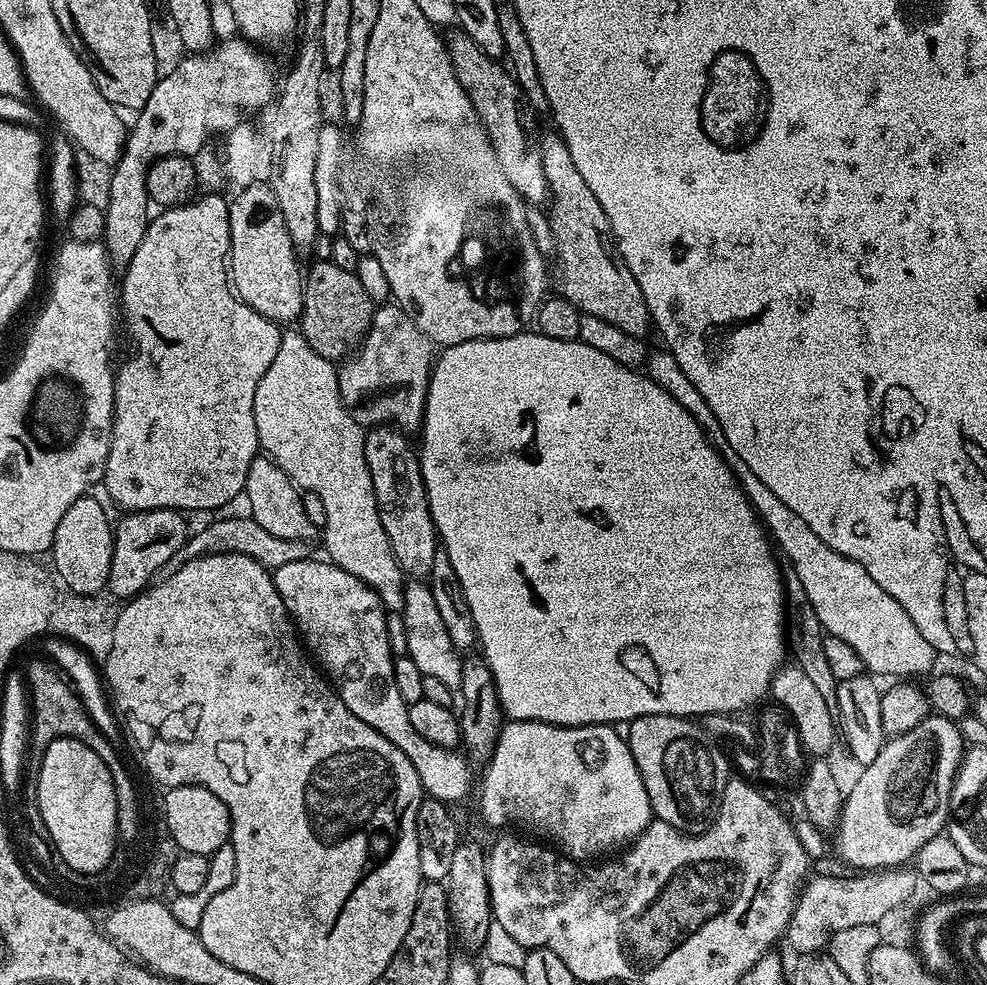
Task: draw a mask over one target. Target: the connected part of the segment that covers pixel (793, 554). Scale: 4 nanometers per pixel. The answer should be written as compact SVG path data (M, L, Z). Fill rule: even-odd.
M663 346L653 347L648 354L646 375L655 384L662 386L662 390L666 390L666 394L670 394L670 398L682 406L682 410L695 418L698 426L702 426L711 440L713 448L723 450L724 459L739 480L740 489L748 495L752 508L760 517L760 523L764 525L779 553L781 550L793 568L794 577L801 583L823 631L834 638L842 638L842 642L851 646L873 677L900 678L903 672L931 673L932 663L938 659L937 650L930 646L930 642L926 642L926 638L922 638L910 614L906 614L906 610L902 610L902 606L898 606L898 602L894 602L894 598L890 598L890 594L886 594L886 590L882 590L882 586L878 586L878 582L874 582L874 578L870 578L870 574L858 566L858 562L830 550L830 546L826 546L826 542L822 542L822 538L818 538L818 534L814 534L814 530L810 530L810 526L806 526L806 522L802 522L802 518L798 518L798 514L794 514L794 510L790 510L790 506L786 506L786 502L782 502L774 490L767 488L762 478L758 478L758 474L754 474L754 470L750 470L750 466L746 466L738 454L734 454L734 450L728 447L718 418L714 418L714 410L706 406L706 398L702 398L694 382L686 378L674 354Z

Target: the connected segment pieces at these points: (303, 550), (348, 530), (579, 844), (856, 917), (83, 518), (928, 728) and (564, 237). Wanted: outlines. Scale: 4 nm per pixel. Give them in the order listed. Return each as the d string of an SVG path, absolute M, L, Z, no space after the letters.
M251 515L228 516L225 520L216 520L208 524L200 533L189 535L185 540L182 550L168 563L167 571L176 572L182 565L199 556L206 556L210 552L233 552L234 554L246 554L254 558L263 568L275 570L278 566L286 566L286 562L298 562L309 559L309 541L294 542L290 538L274 538L265 528L258 526L258 522L252 520Z
M288 331L281 335L278 354L274 354L270 370L262 374L258 390L254 390L254 426L258 430L260 452L282 466L297 488L322 498L322 506L326 506L326 522L322 532L328 535L327 559L372 588L389 613L403 613L406 575L395 560L390 539L382 528L382 518L375 502L374 482L363 453L365 429L348 413L342 402L338 390L337 365L322 358L322 354L318 354L318 350L306 342L300 331Z
M508 720L500 731L492 756L483 765L484 777L478 780L480 812L485 822L492 828L500 828L496 830L507 829L504 828L507 824L521 824L532 832L541 832L545 836L543 839L553 840L548 842L563 855L581 862L607 857L631 844L644 833L654 817L642 774L638 774L638 766L628 749L628 741L616 732L619 731L607 724L561 728L559 724L533 720Z
M880 871L875 874L848 875L852 876L813 875L805 883L796 897L796 909L792 912L786 933L787 940L790 940L797 953L821 951L836 932L865 921L868 916L865 906L875 902L876 893L881 888L885 890L887 903L896 904L896 876L883 876Z
M89 494L78 498L78 502L62 514L62 522L58 522L58 530L54 530L54 542L50 549L52 564L61 582L69 588L69 593L78 596L95 596L108 587L114 524L111 519L108 521L107 510L94 497Z
M935 714L918 722L914 730L885 739L878 758L863 765L860 777L852 789L847 789L840 823L834 832L836 852L852 867L849 869L899 869L930 838L945 831L950 790L965 751L957 721Z
M551 131L540 136L540 149L552 204L550 221L556 243L554 272L560 275L559 295L580 309L583 315L602 318L602 322L610 322L618 326L618 330L626 330L626 334L647 337L652 315L648 312L642 286L638 286L634 274L630 274L626 262L616 251L606 210L598 206L598 198L594 198L582 174L578 174L578 166L574 166L574 158L570 158L570 150L559 131Z

